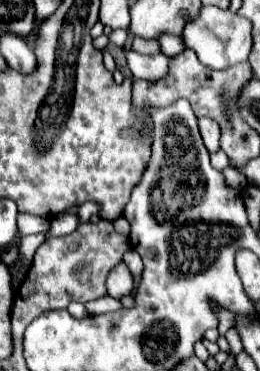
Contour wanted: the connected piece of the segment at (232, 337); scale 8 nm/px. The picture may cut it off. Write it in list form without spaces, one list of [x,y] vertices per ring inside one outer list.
[[[232,327],[224,337],[226,337],[228,343],[230,343],[230,355],[238,355],[238,353],[242,351],[242,339],[240,339],[238,331],[234,331],[234,327]]]

